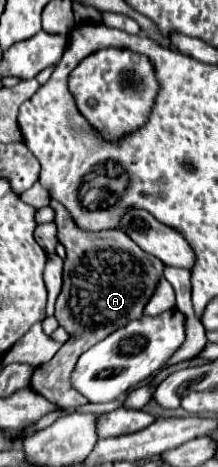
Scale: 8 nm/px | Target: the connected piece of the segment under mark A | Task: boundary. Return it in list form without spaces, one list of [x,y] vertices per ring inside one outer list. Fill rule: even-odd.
[[[51,200],[49,206],[57,212],[55,224],[59,228],[59,242],[67,250],[63,266],[63,288],[55,304],[55,318],[71,338],[47,364],[35,368],[31,388],[49,402],[75,410],[77,406],[87,404],[87,398],[83,398],[83,394],[79,394],[79,390],[75,390],[69,380],[75,362],[93,344],[143,314],[143,306],[153,296],[165,266],[155,256],[143,252],[125,232],[83,232],[79,226],[75,226],[75,220],[71,220],[71,214],[67,214],[67,208],[61,202]]]

